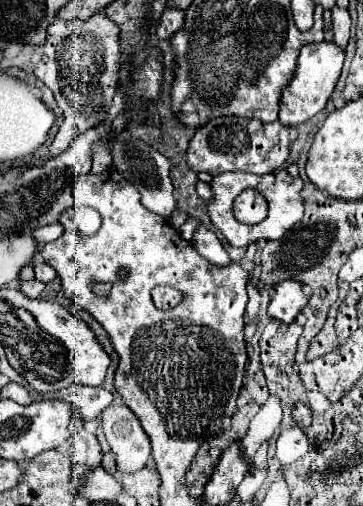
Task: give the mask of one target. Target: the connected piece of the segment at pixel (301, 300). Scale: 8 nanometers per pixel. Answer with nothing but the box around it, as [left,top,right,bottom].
[268,279,308,323]

